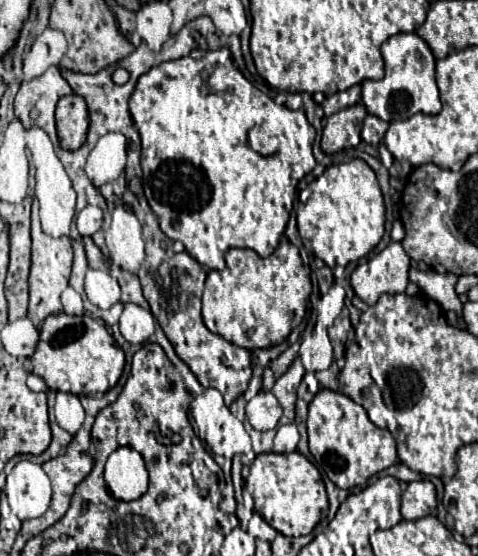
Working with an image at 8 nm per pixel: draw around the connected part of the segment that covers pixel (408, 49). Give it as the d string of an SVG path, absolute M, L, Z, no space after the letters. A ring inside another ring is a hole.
M398 33L382 43L382 57L386 63L386 75L380 81L362 81L362 101L370 115L384 121L408 119L414 113L436 115L440 105L440 93L434 79L436 59L428 43L418 33Z

